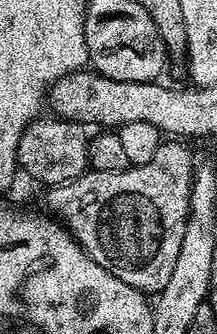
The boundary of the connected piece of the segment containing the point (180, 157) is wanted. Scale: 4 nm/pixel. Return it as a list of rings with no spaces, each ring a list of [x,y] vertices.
[[[168,139],[160,144],[150,163],[134,165],[122,171],[92,169],[69,185],[53,185],[47,190],[48,205],[53,209],[51,212],[84,248],[86,255],[90,255],[98,267],[110,271],[110,275],[122,279],[122,283],[130,283],[130,287],[145,295],[159,295],[162,287],[166,287],[182,247],[194,172],[192,153],[184,145],[187,144],[183,140]]]

